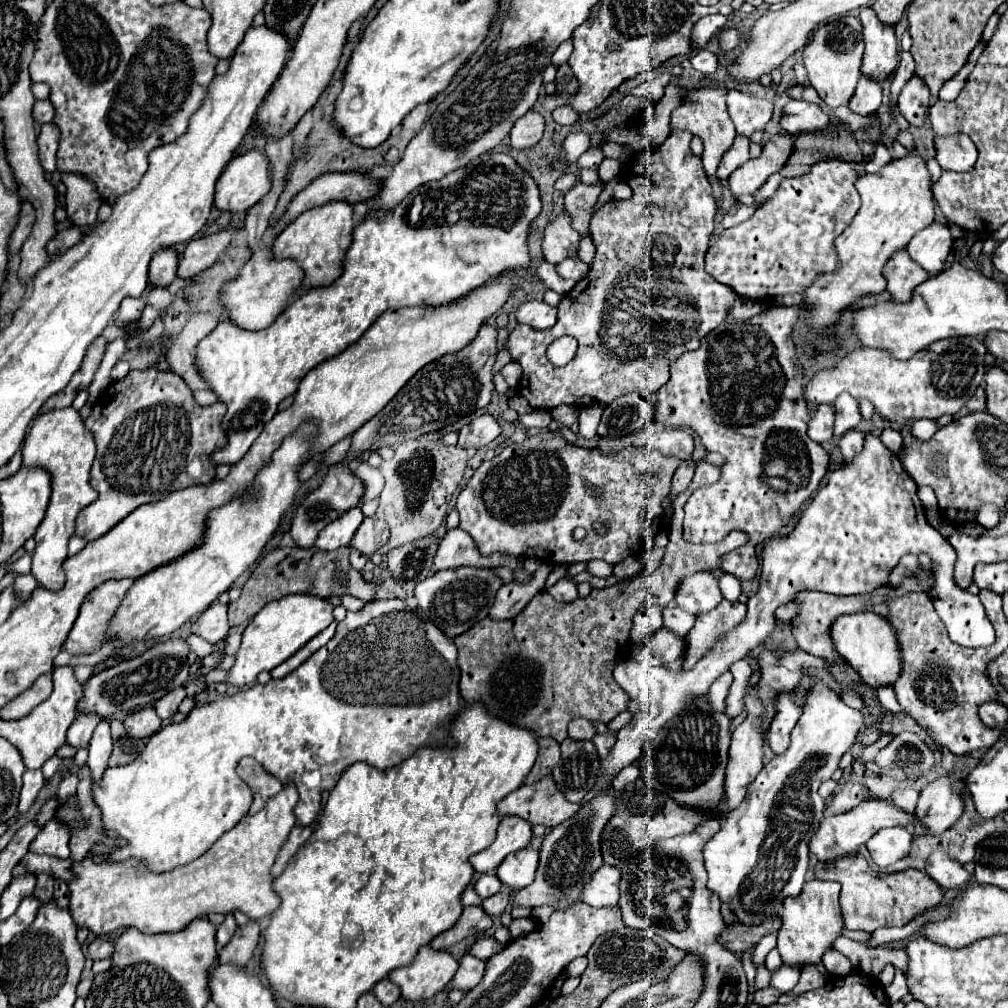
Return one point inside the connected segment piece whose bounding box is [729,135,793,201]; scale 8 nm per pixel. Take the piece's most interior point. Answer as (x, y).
(750, 176)

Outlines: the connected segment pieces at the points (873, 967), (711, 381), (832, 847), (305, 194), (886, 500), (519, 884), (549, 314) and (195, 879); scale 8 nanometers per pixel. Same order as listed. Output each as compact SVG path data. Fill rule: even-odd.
M847 937L837 939L835 949L841 951L845 957L849 957L855 969L861 969L865 975L871 975L871 977L877 977L887 963L895 965L895 969L907 971L907 951L905 949L889 951L885 947L867 947L865 943L857 943Z
M769 307L763 313L747 321L725 321L713 329L701 347L691 353L683 353L671 365L671 379L657 391L655 421L665 427L689 427L701 437L701 443L711 453L721 453L725 465L721 479L715 485L697 489L685 505L685 541L689 543L721 543L733 529L745 531L749 543L737 551L731 551L721 561L721 569L747 581L757 573L755 545L771 539L789 519L809 501L809 497L821 487L821 479L827 473L827 451L809 439L807 423L811 413L803 397L803 367L797 361L795 343L791 339L793 325L799 317L805 317L807 309L797 307Z
M867 799L863 803L859 803L855 809L835 815L835 817L827 817L821 821L821 827L817 831L817 835L813 835L813 843L809 843L811 853L821 859L821 861L833 861L841 855L849 855L849 853L857 853L859 845L867 843L879 829L883 827L909 827L913 833L921 831L921 821L915 813L907 813L905 809L889 803L889 801L881 801L881 799Z
M359 173L321 175L293 197L287 211L277 219L273 229L277 229L277 233L281 233L297 215L301 215L303 211L307 211L311 207L325 205L329 201L357 203L361 199L371 199L371 195L377 191L377 185L379 183L375 179L369 179Z
M867 433L863 451L851 461L831 473L827 485L807 505L797 527L781 539L771 539L761 551L761 583L755 597L749 599L747 617L741 627L735 627L701 663L691 671L679 675L669 673L663 665L655 667L649 681L649 699L645 707L633 715L633 719L617 731L617 743L613 755L601 763L609 775L617 775L623 767L635 761L643 745L653 739L669 721L679 717L693 699L703 697L709 685L729 671L729 667L755 649L775 627L775 609L789 603L795 591L813 589L831 595L855 595L871 593L879 585L887 583L891 571L899 559L907 553L927 555L935 567L933 603L945 623L949 637L965 647L987 647L995 641L995 629L985 615L985 609L977 595L971 595L957 587L953 567L957 551L949 541L937 533L925 519L925 509L917 497L917 485L903 469L901 461L889 451L879 435Z
M527 847L527 849L521 849L519 853L509 855L497 867L495 875L501 879L505 887L509 887L511 891L519 891L533 883L537 861L539 861L539 851L535 851L533 847Z
M527 301L517 309L515 317L517 317L517 323L529 325L541 331L541 329L553 327L557 319L557 307L551 307L545 301Z
M287 785L279 795L271 799L269 805L265 805L265 809L253 817L243 817L231 831L223 833L219 841L213 843L213 847L199 859L161 875L153 875L151 871L145 871L145 867L137 867L137 863L93 863L91 857L75 861L71 867L71 873L75 877L67 881L69 913L75 925L85 927L101 937L113 933L119 927L137 927L143 933L171 933L183 929L197 917L205 917L209 913L233 913L237 909L243 911L249 919L269 917L281 905L281 897L273 889L271 867L291 829L295 827L293 807L297 805L297 799L297 789L293 785Z

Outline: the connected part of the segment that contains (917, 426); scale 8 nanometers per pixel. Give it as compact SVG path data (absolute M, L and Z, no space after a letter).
M921 419L921 421L917 421L917 423L913 423L913 429L911 429L911 433L917 437L917 439L921 439L921 441L927 441L927 439L931 439L933 435L935 435L935 431L939 429L939 425L937 425L937 421L933 419Z

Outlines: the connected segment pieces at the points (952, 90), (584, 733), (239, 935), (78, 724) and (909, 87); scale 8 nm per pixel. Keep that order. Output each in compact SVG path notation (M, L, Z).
M979 43L979 45L971 51L971 55L969 55L965 67L963 67L951 81L947 81L947 83L941 87L941 91L939 91L939 99L943 99L943 101L953 101L953 99L959 95L959 91L961 91L961 87L965 85L969 73L973 71L973 67L975 67L975 63L977 63L977 59L979 59L983 47L985 47L985 43Z
M573 719L569 723L569 737L575 741L589 741L595 735L597 735L597 731L593 725L589 725L587 719Z
M249 921L245 927L237 927L233 939L219 951L219 965L245 967L253 957L253 951L259 943L261 927L257 921Z
M79 715L67 731L67 745L75 747L75 751L85 749L91 741L91 733L97 727L97 723L99 719L93 715Z
M913 75L909 79L909 83L905 83L901 95L899 95L899 111L903 113L903 117L911 123L911 125L923 125L927 109L929 109L929 101L931 101L931 93L927 83Z

